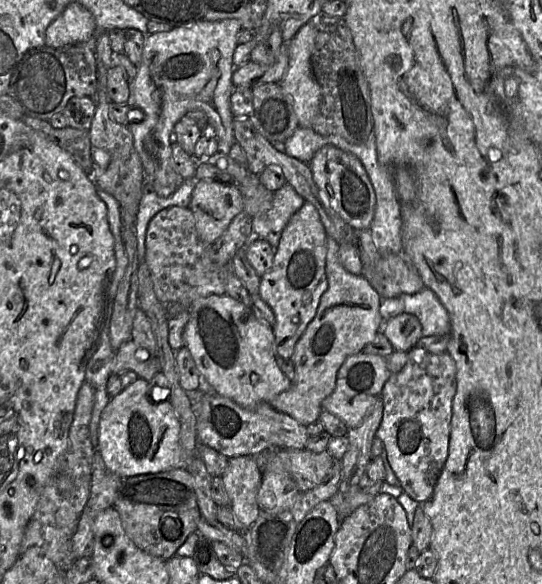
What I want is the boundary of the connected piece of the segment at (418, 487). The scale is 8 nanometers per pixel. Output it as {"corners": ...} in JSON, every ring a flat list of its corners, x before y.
{"corners":[[415,347,408,352,405,366,389,376,381,392,380,400,384,409,376,437,382,440,388,461,401,487,420,504,427,502,433,496,435,485,447,460,452,402,456,389,456,365,453,358,447,352,431,353]]}

